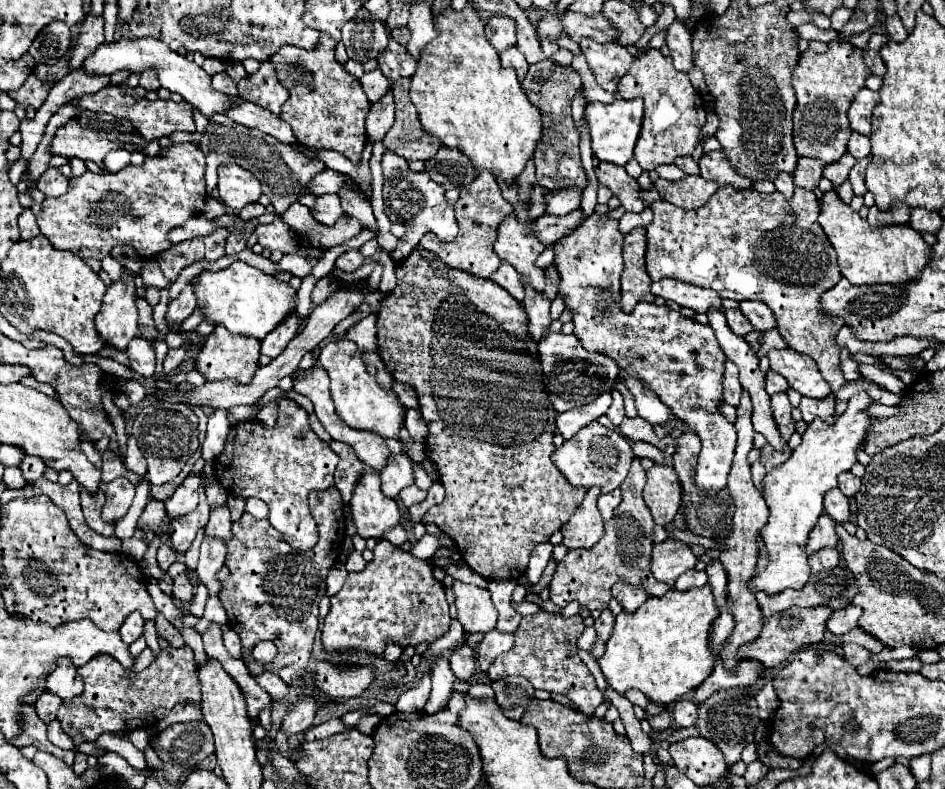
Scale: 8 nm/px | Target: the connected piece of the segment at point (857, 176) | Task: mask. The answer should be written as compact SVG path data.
M867 156L867 158L859 160L859 162L851 168L851 172L849 172L849 180L851 180L851 184L853 184L853 192L859 194L859 196L863 196L863 194L867 192L867 188L865 188L865 168L869 166L869 162L871 162L871 158Z

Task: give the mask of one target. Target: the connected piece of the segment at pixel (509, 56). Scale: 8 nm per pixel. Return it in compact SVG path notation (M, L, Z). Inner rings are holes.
M507 48L505 52L501 52L501 62L503 62L505 68L515 68L519 82L523 82L529 64L527 64L527 60L523 58L523 54L517 48Z

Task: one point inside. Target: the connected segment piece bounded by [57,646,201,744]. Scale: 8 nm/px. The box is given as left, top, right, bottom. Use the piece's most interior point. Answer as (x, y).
(113, 701)

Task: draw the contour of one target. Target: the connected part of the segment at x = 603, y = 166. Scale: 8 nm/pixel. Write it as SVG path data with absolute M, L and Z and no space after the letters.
M597 158L593 160L595 176L601 186L607 186L615 198L621 200L623 208L629 212L641 212L645 204L639 198L639 184L635 178L631 178L623 166L611 166L609 162L599 162Z

